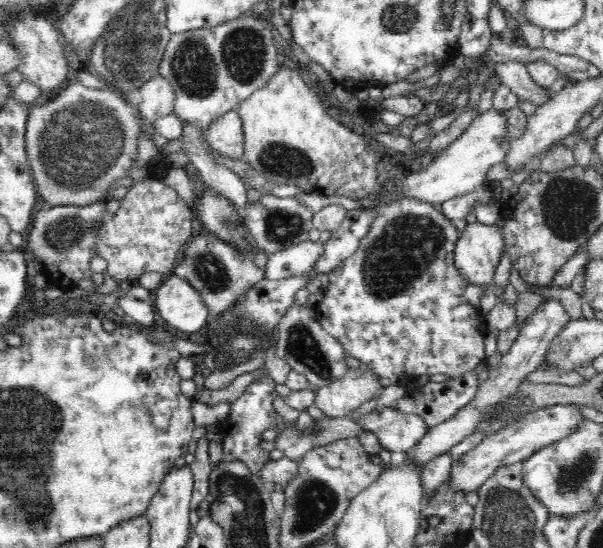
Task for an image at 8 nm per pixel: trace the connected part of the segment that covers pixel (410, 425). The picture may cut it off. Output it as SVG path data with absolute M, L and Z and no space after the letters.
M391 407L373 410L355 418L363 431L375 433L383 449L407 452L426 436L427 423L415 414L401 413Z

